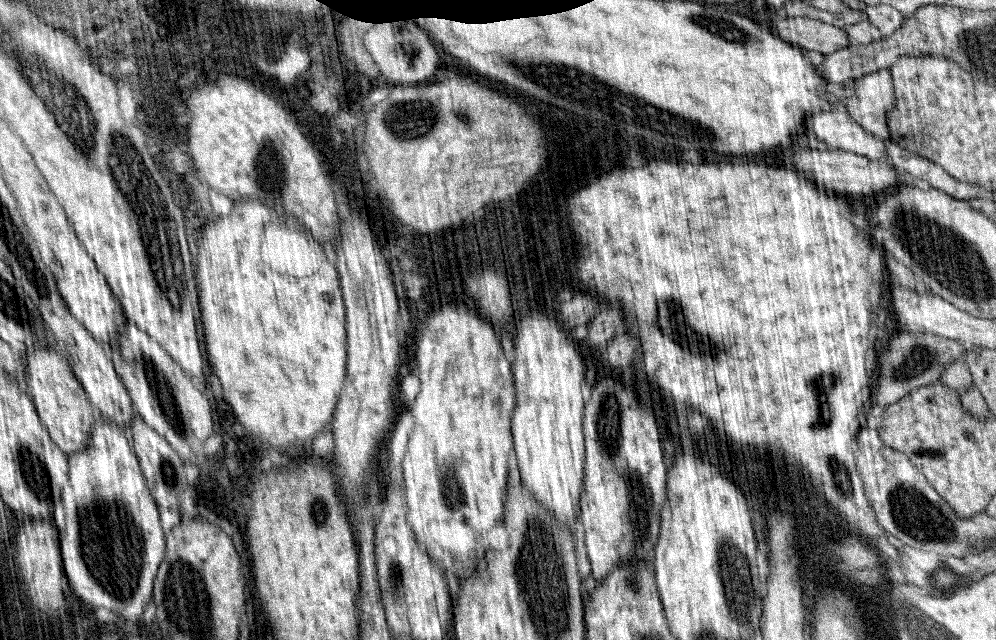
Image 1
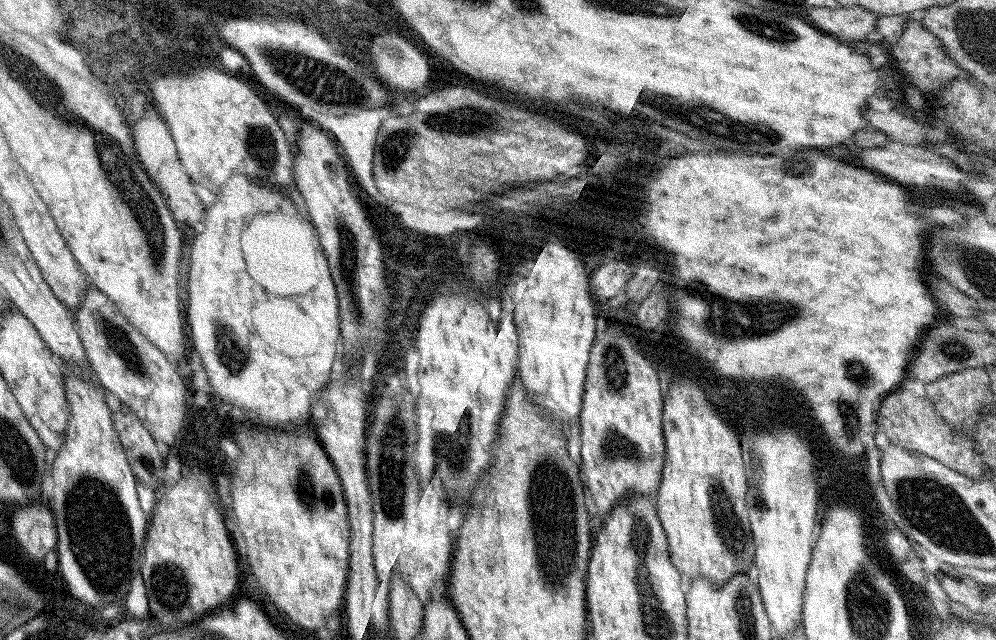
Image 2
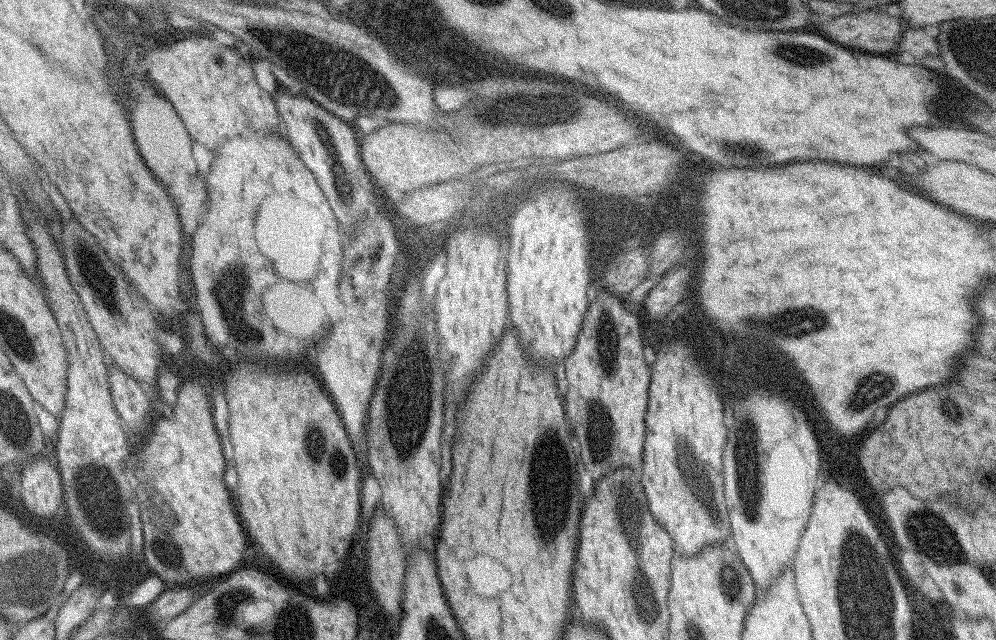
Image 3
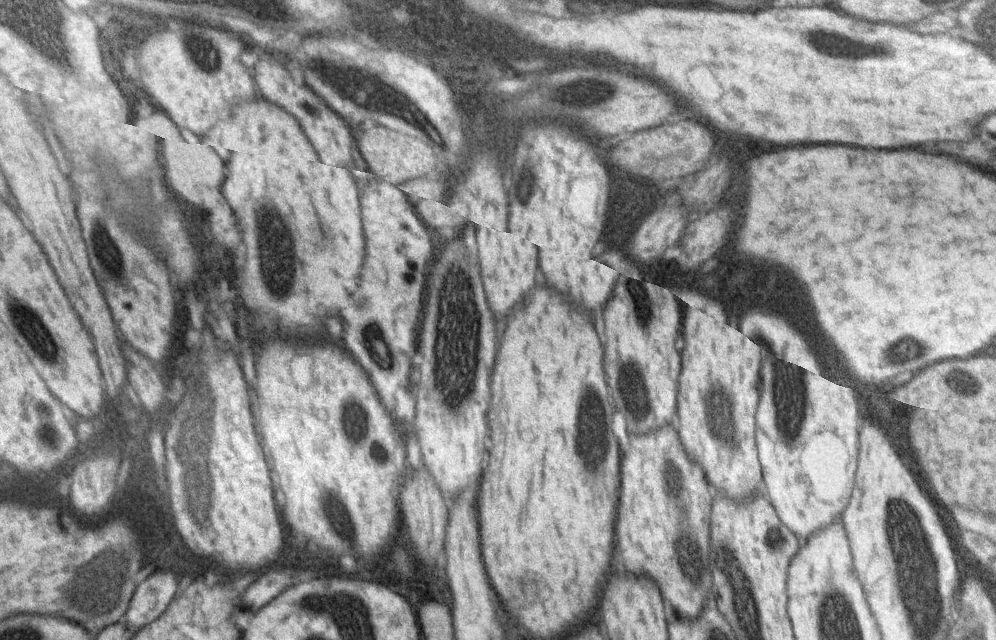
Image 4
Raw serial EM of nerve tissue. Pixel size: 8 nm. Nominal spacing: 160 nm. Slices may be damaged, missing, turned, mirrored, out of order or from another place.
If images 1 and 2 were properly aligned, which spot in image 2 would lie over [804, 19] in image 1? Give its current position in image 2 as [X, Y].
[811, 6]

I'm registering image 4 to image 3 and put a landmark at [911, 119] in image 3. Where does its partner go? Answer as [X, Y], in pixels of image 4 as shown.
[907, 90]

